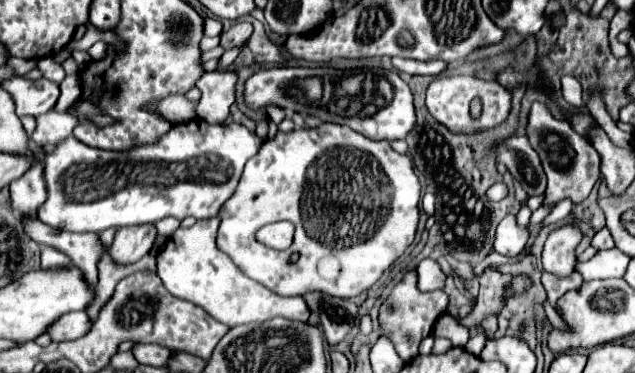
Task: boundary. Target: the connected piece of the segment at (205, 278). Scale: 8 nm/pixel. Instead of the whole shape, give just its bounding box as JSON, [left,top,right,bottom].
[156,218,308,326]

